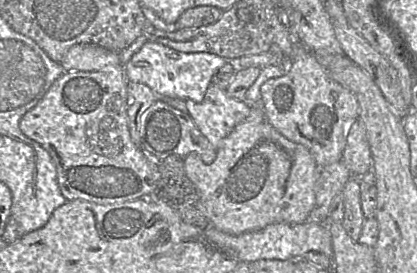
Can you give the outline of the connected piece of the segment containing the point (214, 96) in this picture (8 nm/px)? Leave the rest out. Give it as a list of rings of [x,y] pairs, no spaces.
[[[213,83],[202,102],[185,100],[185,103],[187,114],[214,148],[249,116],[252,108],[245,100],[230,97]]]

